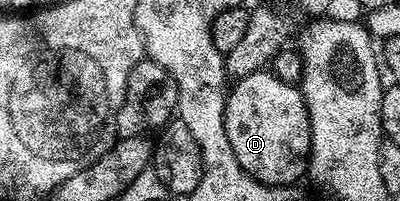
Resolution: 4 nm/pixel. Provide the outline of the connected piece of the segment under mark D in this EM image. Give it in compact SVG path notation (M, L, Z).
M272 73L246 77L219 104L220 128L230 149L230 157L250 178L263 183L295 184L301 178L308 148L308 125L295 86L284 83Z

